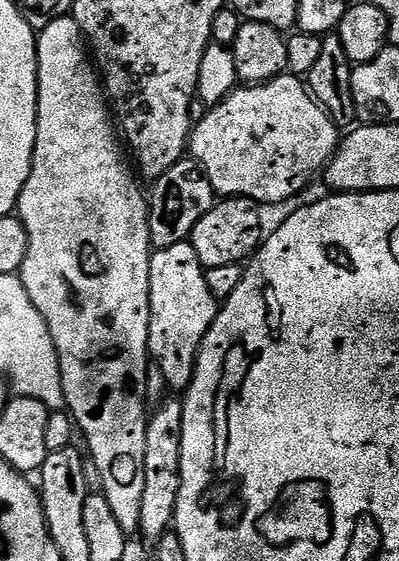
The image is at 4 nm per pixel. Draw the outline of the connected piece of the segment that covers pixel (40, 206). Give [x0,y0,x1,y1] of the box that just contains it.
[16,17,151,537]

